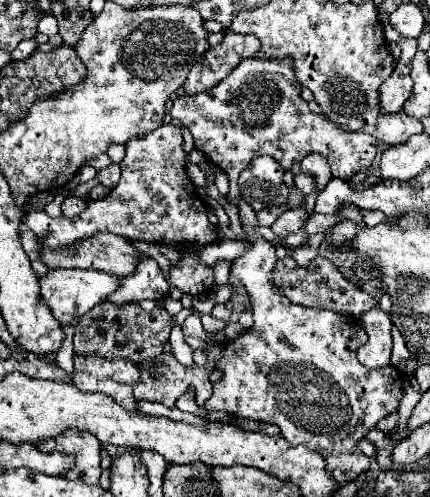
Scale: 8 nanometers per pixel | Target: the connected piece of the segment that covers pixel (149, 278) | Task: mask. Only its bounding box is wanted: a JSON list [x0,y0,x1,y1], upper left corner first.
[108,258,168,304]

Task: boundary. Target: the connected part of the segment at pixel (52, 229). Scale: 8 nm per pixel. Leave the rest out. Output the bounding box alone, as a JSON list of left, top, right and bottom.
[26,122,218,252]

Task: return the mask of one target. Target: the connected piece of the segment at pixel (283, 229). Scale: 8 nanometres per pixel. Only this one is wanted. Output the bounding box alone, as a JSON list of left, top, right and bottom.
[271,207,308,238]

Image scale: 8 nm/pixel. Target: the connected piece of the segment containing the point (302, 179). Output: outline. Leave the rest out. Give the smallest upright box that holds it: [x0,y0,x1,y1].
[294,172,314,196]

